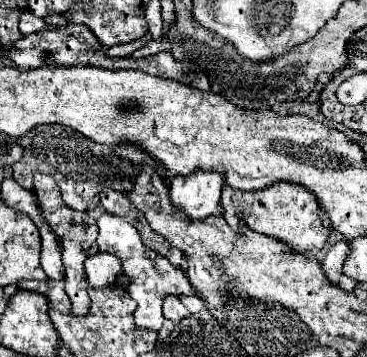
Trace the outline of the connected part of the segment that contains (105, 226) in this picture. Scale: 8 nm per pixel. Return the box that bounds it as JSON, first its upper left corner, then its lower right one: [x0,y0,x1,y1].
[98,212,196,332]

